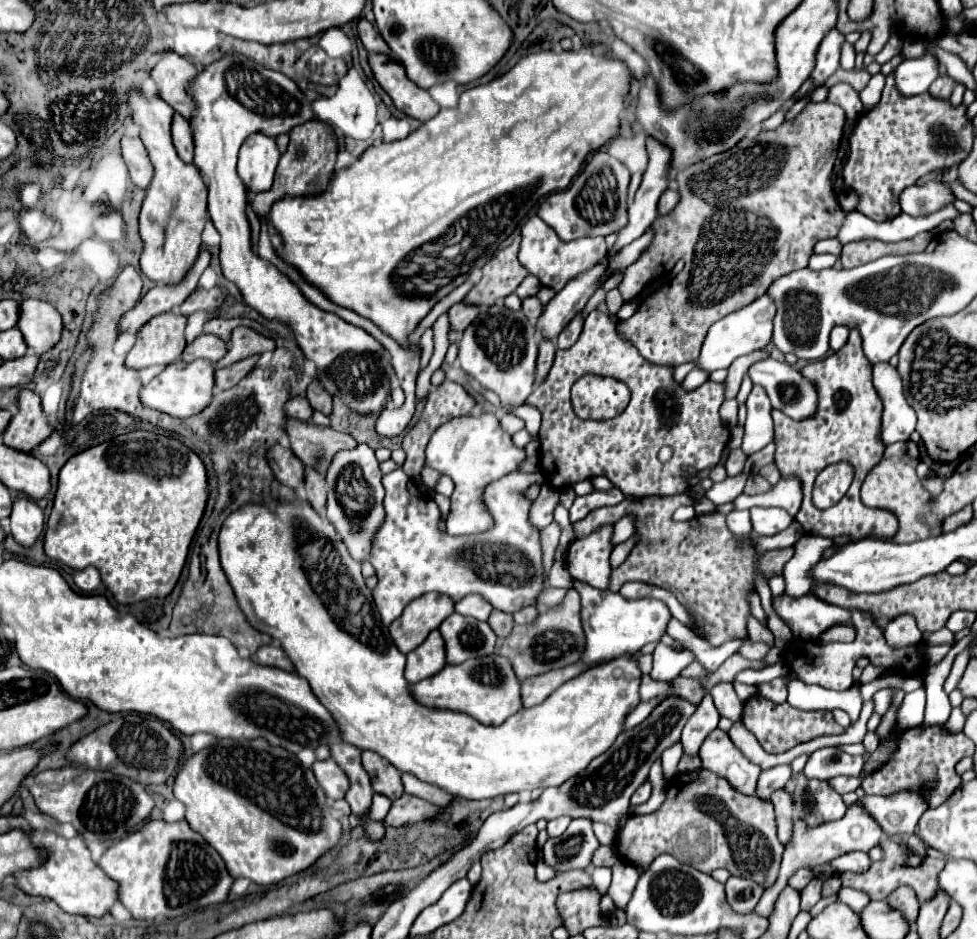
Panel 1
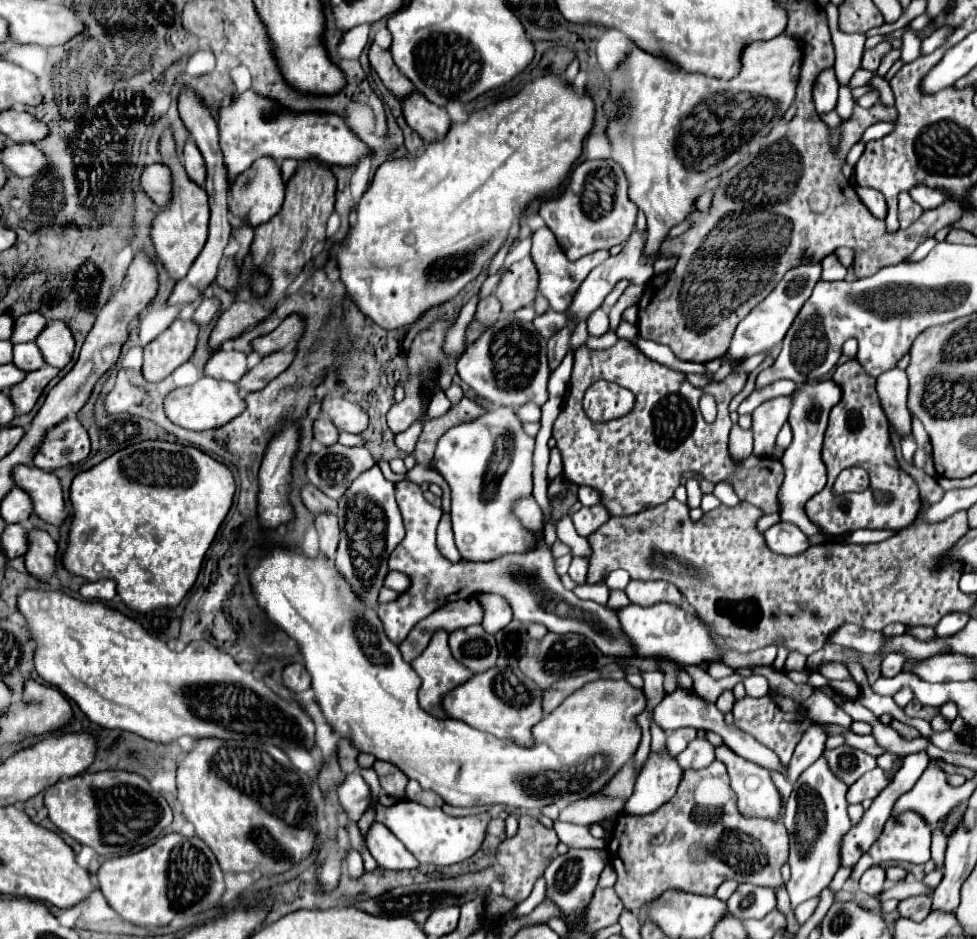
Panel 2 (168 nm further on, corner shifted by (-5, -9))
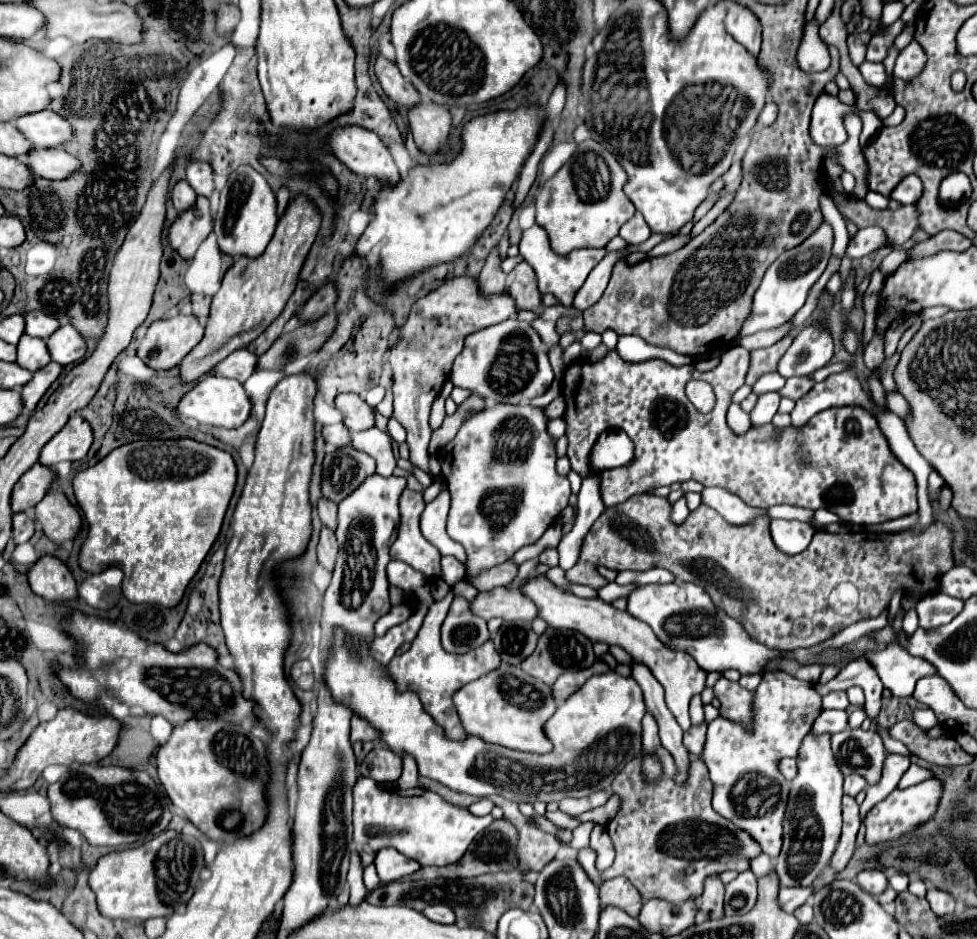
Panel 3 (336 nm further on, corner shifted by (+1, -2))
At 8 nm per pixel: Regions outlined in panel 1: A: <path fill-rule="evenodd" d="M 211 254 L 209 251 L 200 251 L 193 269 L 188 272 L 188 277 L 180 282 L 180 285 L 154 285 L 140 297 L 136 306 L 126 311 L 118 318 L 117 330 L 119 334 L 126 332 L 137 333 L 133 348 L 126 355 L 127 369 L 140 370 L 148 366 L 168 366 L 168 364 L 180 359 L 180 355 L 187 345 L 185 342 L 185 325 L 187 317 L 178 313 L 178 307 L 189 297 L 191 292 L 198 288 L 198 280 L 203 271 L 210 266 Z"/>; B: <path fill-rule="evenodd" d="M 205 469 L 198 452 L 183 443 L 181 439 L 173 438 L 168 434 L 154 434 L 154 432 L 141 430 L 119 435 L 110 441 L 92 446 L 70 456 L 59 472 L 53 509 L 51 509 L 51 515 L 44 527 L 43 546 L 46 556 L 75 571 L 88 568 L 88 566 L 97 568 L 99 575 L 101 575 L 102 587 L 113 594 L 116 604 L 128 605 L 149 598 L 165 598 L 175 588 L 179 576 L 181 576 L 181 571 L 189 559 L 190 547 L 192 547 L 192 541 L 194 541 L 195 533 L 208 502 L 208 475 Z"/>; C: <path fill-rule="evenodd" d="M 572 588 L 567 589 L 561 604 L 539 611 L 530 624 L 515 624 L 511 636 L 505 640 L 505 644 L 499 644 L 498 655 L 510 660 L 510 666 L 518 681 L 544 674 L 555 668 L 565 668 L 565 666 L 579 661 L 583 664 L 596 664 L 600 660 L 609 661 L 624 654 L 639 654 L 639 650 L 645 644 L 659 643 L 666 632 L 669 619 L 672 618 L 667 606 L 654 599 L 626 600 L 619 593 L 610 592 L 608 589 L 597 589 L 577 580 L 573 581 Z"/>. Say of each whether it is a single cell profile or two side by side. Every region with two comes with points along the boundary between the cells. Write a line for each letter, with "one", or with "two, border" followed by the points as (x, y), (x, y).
A: two, border (176, 312), (169, 310), (158, 313), (146, 321), (136, 332)
B: one
C: two, border (573, 589), (579, 595), (579, 617), (585, 642), (581, 650), (580, 660)

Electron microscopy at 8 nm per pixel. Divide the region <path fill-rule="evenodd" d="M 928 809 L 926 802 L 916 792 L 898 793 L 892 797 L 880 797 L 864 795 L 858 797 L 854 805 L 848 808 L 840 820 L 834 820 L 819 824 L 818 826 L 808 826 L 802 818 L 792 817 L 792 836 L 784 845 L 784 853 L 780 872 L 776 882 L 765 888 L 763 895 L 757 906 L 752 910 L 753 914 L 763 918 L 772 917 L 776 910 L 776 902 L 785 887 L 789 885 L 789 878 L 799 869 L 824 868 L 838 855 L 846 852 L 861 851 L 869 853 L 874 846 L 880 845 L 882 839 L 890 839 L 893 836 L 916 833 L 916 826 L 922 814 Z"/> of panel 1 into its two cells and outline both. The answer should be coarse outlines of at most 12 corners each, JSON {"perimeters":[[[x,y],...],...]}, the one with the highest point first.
{"perimeters":[[[916,792],[864,795],[854,805],[886,839],[916,833],[928,809]],[[858,805],[808,826],[793,816],[778,878],[752,913],[767,920],[797,870],[828,867],[884,838]]]}

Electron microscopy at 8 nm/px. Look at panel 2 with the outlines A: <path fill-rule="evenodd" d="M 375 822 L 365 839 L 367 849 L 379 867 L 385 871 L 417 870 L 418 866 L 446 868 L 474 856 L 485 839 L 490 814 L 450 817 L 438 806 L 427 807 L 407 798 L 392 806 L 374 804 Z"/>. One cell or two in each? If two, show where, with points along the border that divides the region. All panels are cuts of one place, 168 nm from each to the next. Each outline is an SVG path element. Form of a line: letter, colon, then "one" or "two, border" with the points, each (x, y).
A: two, border (375, 822), (383, 824), (421, 865)

